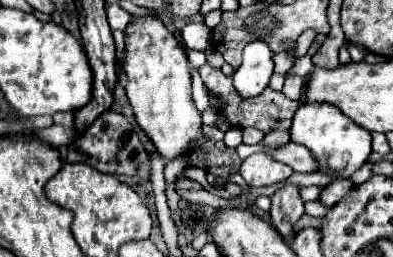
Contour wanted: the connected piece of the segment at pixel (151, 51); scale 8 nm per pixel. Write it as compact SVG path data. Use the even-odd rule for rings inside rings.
M131 16L125 28L121 68L125 76L123 86L135 120L151 138L155 150L167 160L185 154L191 148L189 142L201 136L201 112L191 100L189 60L181 40L157 16Z

